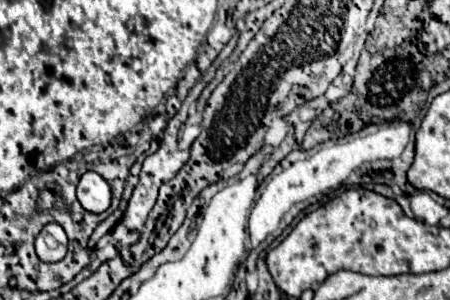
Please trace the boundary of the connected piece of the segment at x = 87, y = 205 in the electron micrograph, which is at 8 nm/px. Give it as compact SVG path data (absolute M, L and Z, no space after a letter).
M85 172L77 184L77 200L87 212L101 214L111 204L111 188L97 172Z

